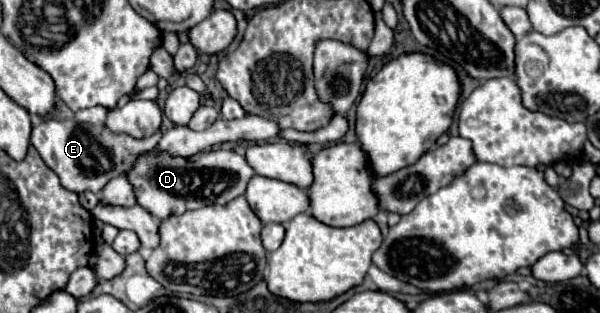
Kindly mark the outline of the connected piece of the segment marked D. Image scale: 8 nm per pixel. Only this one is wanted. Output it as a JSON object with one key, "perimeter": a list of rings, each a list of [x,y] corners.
{"perimeter":[[[152,149],[138,155],[132,169],[126,171],[126,179],[134,189],[138,205],[158,219],[166,219],[170,215],[180,215],[214,203],[224,205],[246,191],[248,179],[252,175],[252,167],[244,163],[242,155],[226,149],[202,151],[188,159],[168,157],[168,153]]]}

